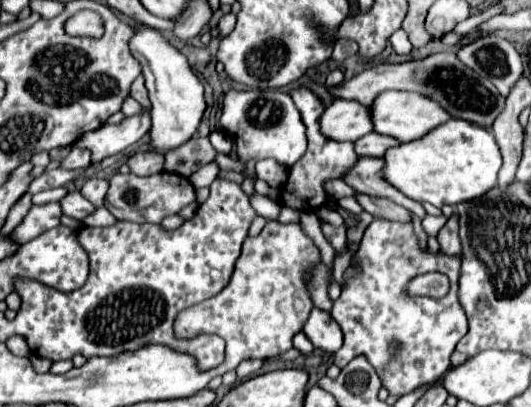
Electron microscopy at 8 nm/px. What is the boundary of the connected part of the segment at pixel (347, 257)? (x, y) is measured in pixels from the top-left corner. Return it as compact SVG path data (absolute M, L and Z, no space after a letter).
M350 250L336 254L333 261L333 276L335 280L342 286L343 273L347 269L351 260Z

